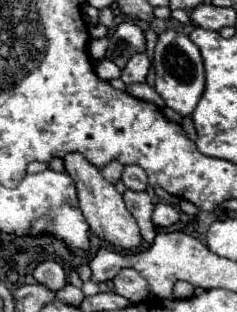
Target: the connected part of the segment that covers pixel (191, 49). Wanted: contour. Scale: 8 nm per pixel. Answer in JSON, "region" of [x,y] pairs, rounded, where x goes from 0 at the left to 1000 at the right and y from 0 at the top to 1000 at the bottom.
{"region":[[[696,99],[671,112],[654,144],[646,221],[654,221],[654,285],[688,311],[696,337],[747,356],[764,375],[806,369],[865,292],[865,221],[840,151],[755,99]]]}

